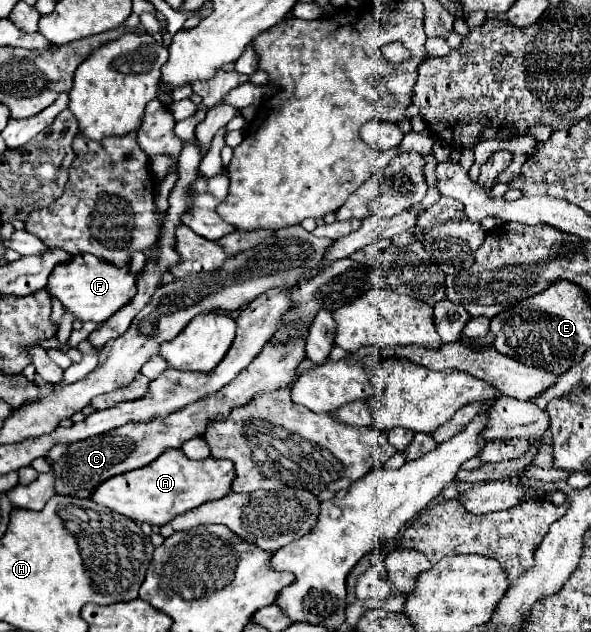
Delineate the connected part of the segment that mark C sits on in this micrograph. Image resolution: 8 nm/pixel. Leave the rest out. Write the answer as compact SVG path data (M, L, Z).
M305 337L291 339L291 343L269 341L263 347L263 351L231 383L221 387L221 391L217 391L215 395L207 395L167 415L165 419L149 419L147 423L127 423L103 435L95 435L91 439L71 443L67 453L61 455L57 461L53 461L55 493L71 495L71 497L91 497L91 493L109 477L145 467L151 461L155 461L165 449L171 447L179 449L187 439L203 437L207 423L215 419L225 419L233 407L243 407L243 403L249 403L257 393L271 393L283 387L291 387L295 371L303 359L305 359Z

